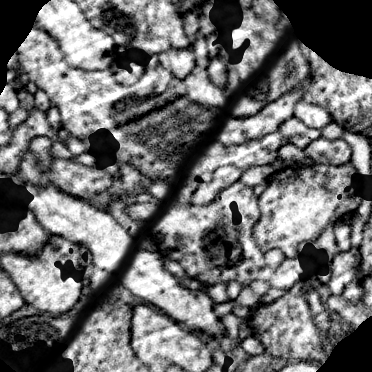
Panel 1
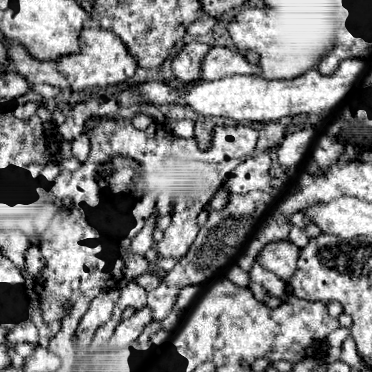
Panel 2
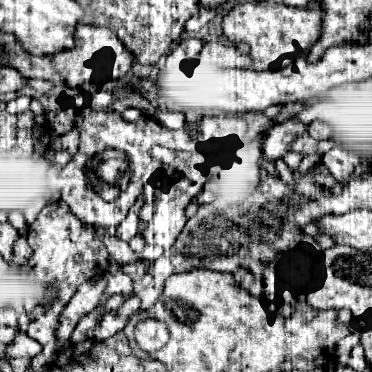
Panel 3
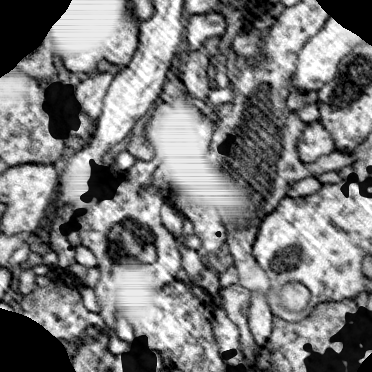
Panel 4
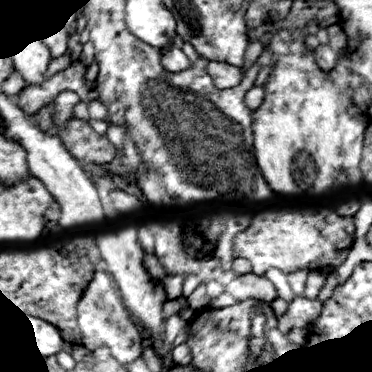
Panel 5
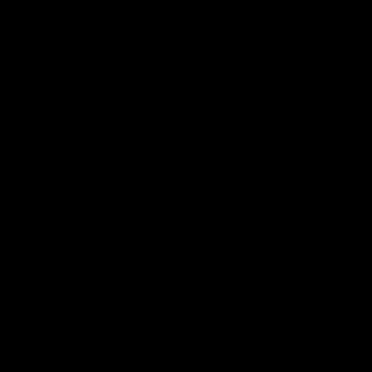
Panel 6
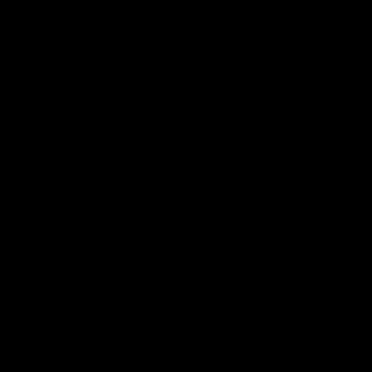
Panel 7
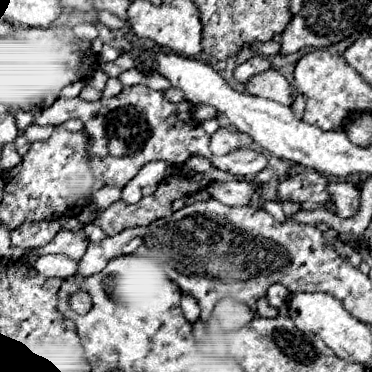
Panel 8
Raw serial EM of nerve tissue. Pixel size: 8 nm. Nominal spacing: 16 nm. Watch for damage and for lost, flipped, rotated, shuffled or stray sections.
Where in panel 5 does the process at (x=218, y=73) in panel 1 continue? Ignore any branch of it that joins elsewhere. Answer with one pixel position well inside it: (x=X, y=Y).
(x=256, y=94)

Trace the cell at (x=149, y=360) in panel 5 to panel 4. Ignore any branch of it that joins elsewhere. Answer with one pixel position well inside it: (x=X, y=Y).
(x=21, y=254)

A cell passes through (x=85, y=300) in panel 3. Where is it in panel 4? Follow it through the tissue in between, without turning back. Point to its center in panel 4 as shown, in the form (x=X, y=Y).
(x=228, y=335)

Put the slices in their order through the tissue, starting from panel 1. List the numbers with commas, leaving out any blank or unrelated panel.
1, 5, 8, 4, 2, 3

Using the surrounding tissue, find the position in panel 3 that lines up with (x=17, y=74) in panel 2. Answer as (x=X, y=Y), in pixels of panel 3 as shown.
(x=10, y=69)

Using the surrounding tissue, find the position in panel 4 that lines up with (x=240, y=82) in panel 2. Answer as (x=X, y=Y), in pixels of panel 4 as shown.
(x=117, y=89)

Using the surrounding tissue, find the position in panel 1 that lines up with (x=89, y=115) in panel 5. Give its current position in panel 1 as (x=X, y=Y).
(x=69, y=152)

